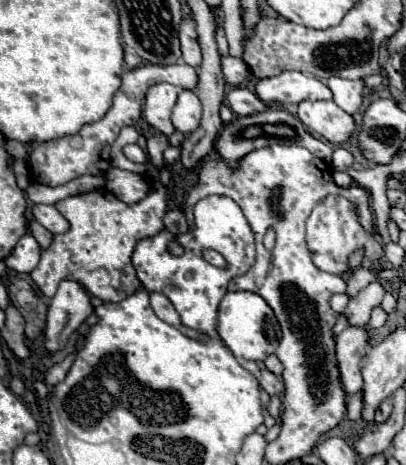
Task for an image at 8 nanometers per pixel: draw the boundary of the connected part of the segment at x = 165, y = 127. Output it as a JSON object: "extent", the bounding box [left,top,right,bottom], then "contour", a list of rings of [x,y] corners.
{"extent":[143,83,179,137],"contour":[[[155,83],[153,87],[149,87],[147,99],[145,99],[145,105],[143,105],[145,121],[167,137],[175,131],[169,117],[171,117],[173,105],[177,103],[177,95],[179,95],[179,89],[175,85]]]}

